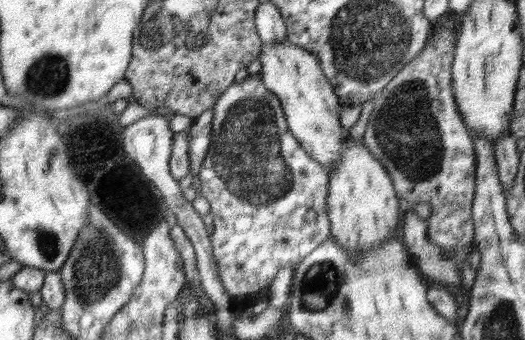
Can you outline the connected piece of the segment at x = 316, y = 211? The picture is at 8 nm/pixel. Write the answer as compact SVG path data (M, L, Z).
M259 74L248 75L243 82L231 83L225 89L225 92L219 96L219 100L213 104L211 109L213 109L211 146L207 150L205 160L201 163L201 170L196 178L196 183L200 187L200 195L207 199L207 202L210 204L210 212L213 214L213 223L209 229L210 242L211 248L213 248L213 258L215 258L217 268L219 268L219 278L221 278L223 288L225 288L225 292L229 296L232 296L235 300L243 301L255 298L259 290L270 286L271 281L277 276L277 272L281 268L285 268L285 266L296 267L303 258L330 237L329 217L327 214L327 195L329 192L330 176L321 167L321 163L315 157L311 157L291 135L279 99L263 84Z

